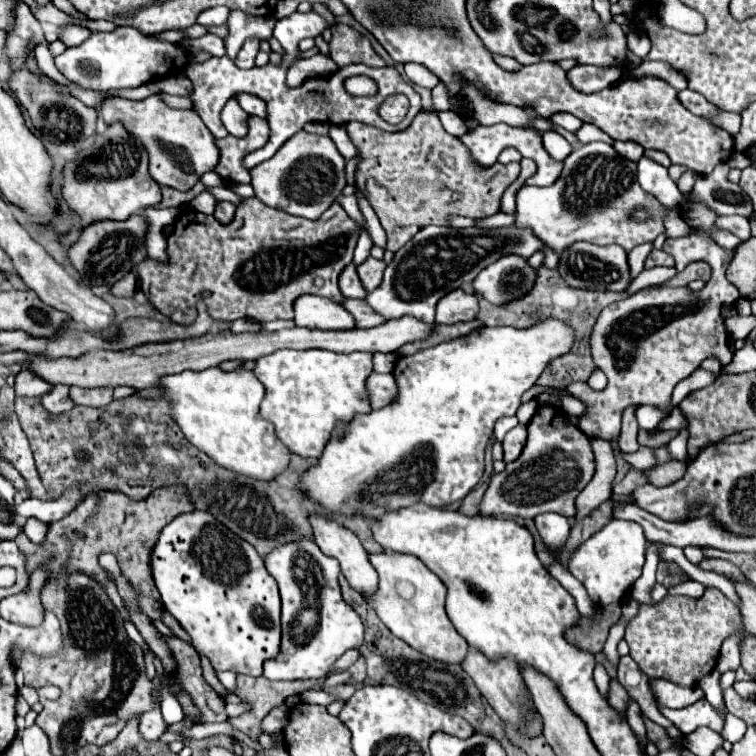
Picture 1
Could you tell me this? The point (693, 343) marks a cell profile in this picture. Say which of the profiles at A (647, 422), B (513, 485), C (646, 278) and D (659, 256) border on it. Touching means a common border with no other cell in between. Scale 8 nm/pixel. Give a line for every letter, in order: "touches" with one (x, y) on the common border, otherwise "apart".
A: touches (650, 405)
B: touches (583, 431)
C: touches (636, 291)
D: touches (671, 255)

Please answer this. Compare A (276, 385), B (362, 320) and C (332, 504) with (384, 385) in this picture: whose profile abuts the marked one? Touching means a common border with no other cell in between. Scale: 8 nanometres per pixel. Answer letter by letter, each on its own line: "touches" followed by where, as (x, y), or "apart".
A: touches (367, 390)
B: apart
C: touches (393, 396)

